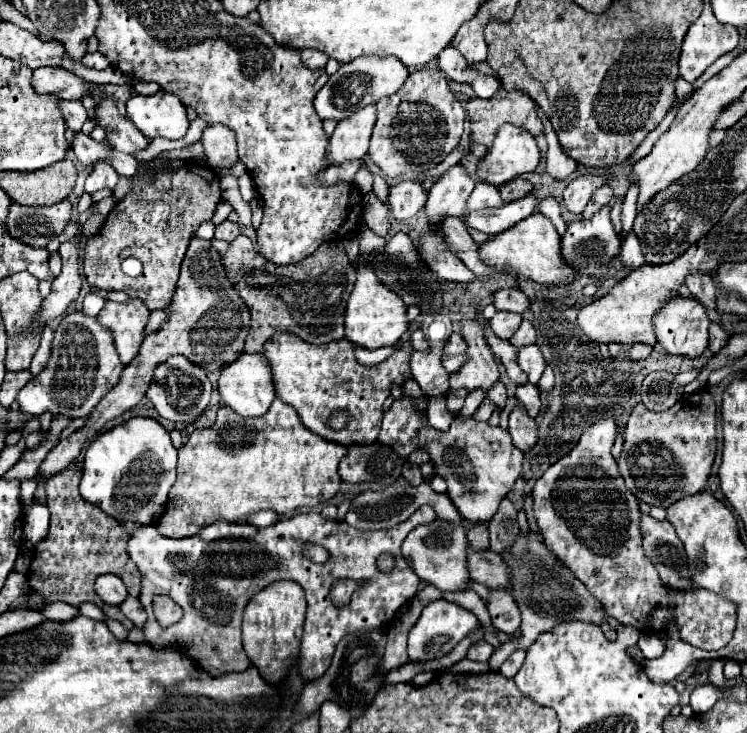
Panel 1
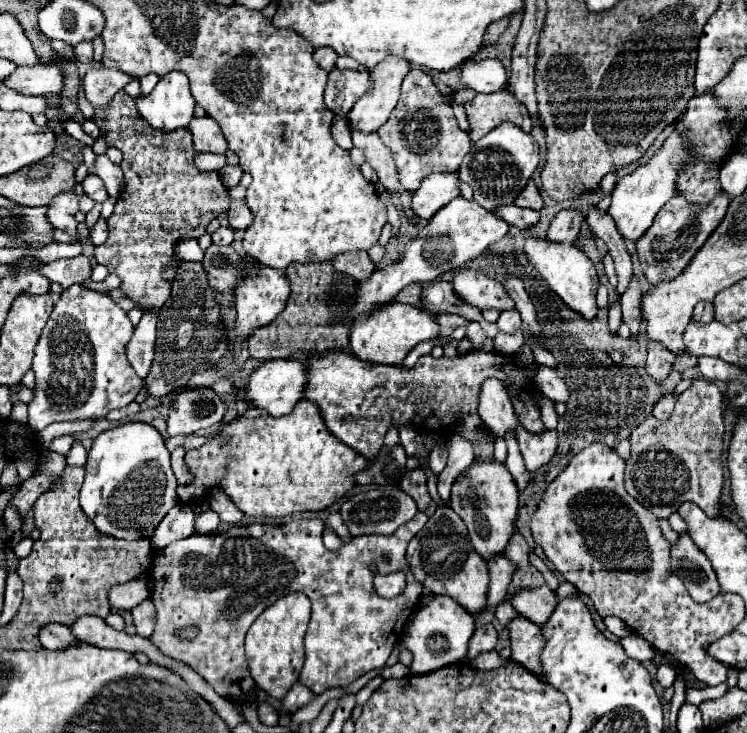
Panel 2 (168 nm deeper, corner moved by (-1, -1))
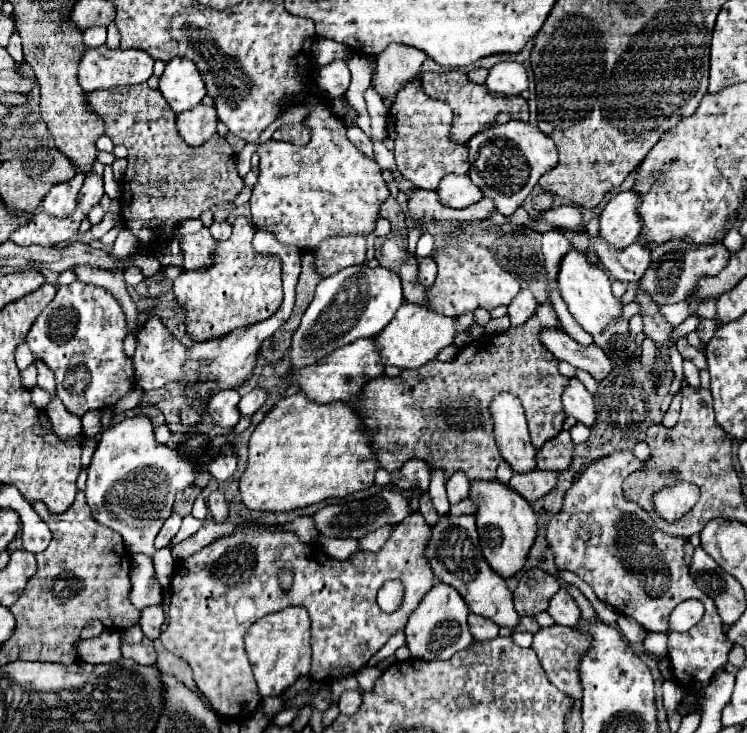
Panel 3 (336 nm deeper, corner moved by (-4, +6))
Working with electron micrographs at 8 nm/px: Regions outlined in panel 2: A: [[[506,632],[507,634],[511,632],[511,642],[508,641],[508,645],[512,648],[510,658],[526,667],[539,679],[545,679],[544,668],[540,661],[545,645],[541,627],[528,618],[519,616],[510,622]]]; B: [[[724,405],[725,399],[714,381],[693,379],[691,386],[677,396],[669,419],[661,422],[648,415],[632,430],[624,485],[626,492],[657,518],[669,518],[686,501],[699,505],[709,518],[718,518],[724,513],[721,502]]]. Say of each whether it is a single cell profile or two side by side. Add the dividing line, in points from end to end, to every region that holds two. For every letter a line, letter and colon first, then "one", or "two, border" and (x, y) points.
A: one
B: one

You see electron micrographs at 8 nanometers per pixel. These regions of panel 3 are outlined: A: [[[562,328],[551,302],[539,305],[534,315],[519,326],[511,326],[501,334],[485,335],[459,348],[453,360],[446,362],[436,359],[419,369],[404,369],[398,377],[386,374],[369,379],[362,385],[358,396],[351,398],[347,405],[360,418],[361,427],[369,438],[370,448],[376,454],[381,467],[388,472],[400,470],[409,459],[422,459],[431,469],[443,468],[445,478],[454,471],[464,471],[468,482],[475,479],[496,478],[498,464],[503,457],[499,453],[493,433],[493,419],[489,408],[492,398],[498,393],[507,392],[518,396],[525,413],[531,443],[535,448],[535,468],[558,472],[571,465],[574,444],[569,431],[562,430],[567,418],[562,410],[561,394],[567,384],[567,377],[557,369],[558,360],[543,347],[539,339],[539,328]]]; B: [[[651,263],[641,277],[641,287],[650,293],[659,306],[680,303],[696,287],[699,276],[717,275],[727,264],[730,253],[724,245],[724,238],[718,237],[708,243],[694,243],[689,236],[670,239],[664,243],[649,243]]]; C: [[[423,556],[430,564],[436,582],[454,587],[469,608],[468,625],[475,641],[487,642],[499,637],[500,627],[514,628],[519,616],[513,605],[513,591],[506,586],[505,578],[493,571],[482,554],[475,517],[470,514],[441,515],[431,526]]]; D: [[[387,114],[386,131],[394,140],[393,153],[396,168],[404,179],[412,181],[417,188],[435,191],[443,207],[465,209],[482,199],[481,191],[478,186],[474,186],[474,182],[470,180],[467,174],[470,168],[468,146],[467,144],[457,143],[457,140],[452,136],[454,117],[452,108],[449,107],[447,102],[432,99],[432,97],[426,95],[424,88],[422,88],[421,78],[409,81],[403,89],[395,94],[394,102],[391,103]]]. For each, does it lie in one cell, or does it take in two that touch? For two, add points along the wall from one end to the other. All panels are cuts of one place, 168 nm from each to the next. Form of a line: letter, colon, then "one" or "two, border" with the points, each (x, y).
A: two, border (561, 430), (548, 438), (535, 450)
B: one
C: two, border (471, 612), (486, 616), (499, 627)
D: two, border (466, 174), (454, 172), (445, 174), (440, 179), (435, 190)

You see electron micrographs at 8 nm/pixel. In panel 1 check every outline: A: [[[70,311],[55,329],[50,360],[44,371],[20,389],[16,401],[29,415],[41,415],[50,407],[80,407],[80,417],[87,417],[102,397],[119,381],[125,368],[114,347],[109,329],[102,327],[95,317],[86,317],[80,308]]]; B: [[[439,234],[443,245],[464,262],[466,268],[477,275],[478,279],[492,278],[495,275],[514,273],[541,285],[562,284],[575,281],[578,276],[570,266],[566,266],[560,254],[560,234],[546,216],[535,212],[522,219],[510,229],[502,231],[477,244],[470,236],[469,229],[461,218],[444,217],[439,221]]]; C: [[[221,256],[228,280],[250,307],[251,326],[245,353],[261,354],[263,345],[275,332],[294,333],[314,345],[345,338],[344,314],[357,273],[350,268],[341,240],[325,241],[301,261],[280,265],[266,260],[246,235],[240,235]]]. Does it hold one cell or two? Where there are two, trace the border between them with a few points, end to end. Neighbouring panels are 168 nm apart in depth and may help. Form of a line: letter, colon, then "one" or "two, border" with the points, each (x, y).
A: one
B: two, border (477, 244), (477, 255), (496, 274)
C: one

